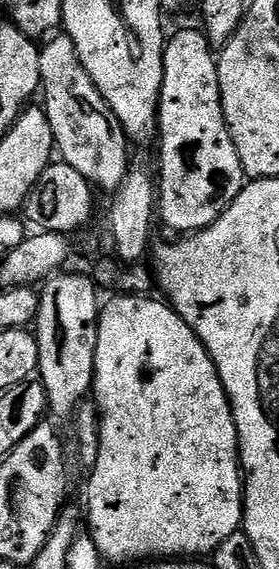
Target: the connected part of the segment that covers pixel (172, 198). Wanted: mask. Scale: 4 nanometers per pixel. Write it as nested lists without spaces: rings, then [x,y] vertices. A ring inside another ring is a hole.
[[[185,28],[168,37],[165,42],[163,54],[163,86],[161,87],[161,107],[158,109],[159,141],[161,140],[161,176],[159,174],[159,220],[173,231],[173,234],[196,234],[203,228],[210,228],[219,217],[235,202],[235,198],[241,193],[247,183],[247,177],[243,166],[239,162],[239,150],[235,150],[235,142],[229,133],[229,127],[223,114],[223,102],[221,101],[221,87],[219,86],[219,70],[217,69],[218,53],[210,44],[204,31],[196,32],[193,28]]]

